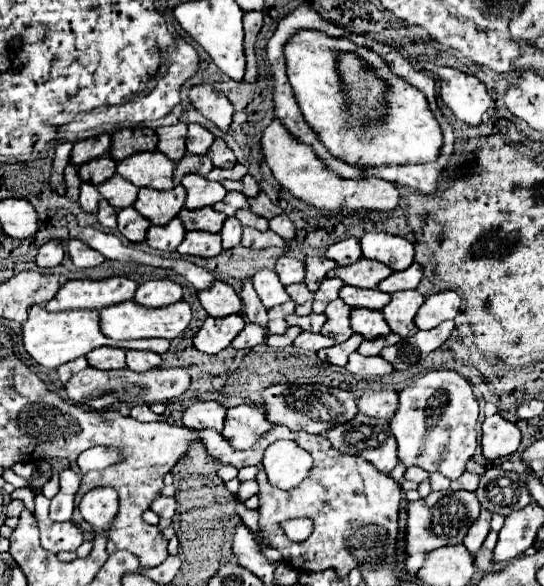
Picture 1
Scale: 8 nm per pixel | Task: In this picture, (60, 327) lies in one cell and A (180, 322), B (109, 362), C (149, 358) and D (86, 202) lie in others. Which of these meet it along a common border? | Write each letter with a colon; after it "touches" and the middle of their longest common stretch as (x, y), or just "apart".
A: touches (126, 339)
B: touches (104, 346)
C: touches (144, 350)
D: apart

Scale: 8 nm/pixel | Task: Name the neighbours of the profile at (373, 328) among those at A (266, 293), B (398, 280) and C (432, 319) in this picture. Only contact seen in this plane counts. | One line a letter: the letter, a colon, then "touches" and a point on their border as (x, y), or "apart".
A: apart
B: apart
C: apart

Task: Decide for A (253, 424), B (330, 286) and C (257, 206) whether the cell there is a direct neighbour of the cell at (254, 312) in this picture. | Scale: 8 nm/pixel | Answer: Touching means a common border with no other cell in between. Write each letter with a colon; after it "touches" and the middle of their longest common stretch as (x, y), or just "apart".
A: apart
B: apart
C: apart

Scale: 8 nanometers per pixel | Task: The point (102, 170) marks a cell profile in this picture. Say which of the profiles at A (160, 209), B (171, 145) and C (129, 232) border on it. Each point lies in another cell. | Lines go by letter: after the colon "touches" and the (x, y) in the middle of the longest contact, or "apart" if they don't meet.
A: apart
B: apart
C: apart

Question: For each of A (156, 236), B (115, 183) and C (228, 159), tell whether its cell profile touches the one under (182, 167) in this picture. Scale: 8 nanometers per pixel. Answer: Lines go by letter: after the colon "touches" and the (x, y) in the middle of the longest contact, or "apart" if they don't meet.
A: apart
B: apart
C: touches (210, 160)

